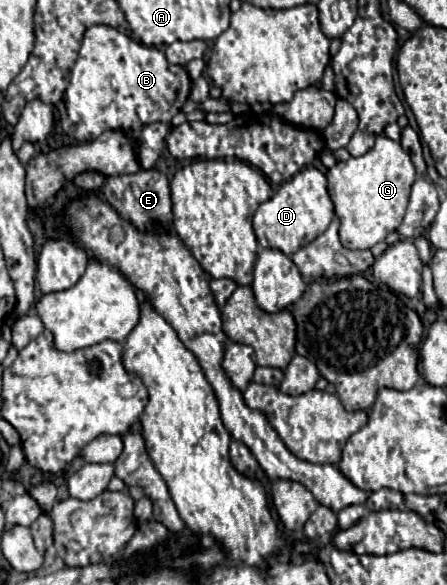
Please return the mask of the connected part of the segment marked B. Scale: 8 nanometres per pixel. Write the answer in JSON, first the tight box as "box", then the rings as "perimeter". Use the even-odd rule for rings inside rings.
{"box":[60,26,191,142],"perimeter":[[[93,26],[85,32],[79,48],[79,58],[71,70],[71,82],[62,101],[65,110],[60,110],[60,124],[65,134],[79,142],[89,142],[105,130],[141,130],[151,122],[171,122],[171,118],[181,110],[191,90],[191,78],[183,66],[171,66],[165,54],[157,48],[143,46],[121,34],[111,26]]]}

